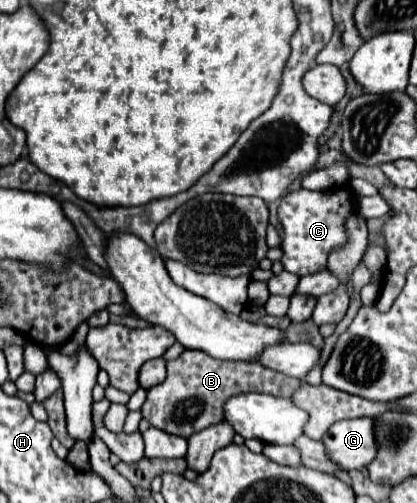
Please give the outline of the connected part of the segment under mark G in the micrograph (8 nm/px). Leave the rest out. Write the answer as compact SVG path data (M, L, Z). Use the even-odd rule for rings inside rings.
M355 418L333 424L323 438L325 446L329 446L329 456L347 472L371 464L377 456L375 424L377 418Z

